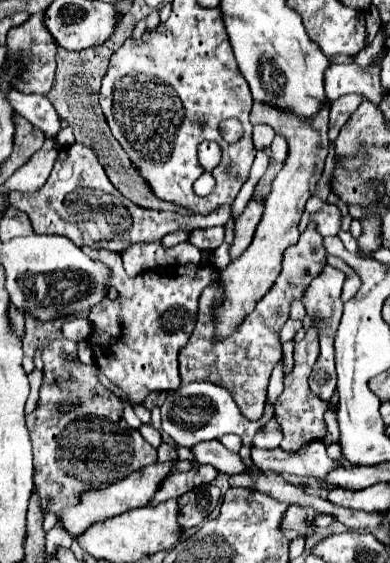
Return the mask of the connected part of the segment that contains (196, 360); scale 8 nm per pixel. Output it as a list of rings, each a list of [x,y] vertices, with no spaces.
[[[309,223],[307,229],[301,233],[299,241],[285,251],[283,269],[275,285],[259,301],[255,311],[243,321],[243,327],[239,327],[239,331],[235,331],[235,335],[231,335],[231,339],[225,339],[223,343],[211,343],[211,319],[207,319],[207,311],[211,311],[211,299],[215,299],[215,287],[219,285],[215,283],[207,287],[199,297],[199,315],[195,331],[189,343],[179,353],[181,385],[189,385],[195,381],[221,383],[233,393],[233,399],[241,409],[243,417],[247,417],[249,421],[259,421],[267,397],[269,375],[283,357],[279,331],[283,323],[289,319],[291,303],[295,299],[303,299],[305,289],[323,271],[325,265],[327,265],[327,251],[323,247],[323,237],[319,235],[315,223]]]

